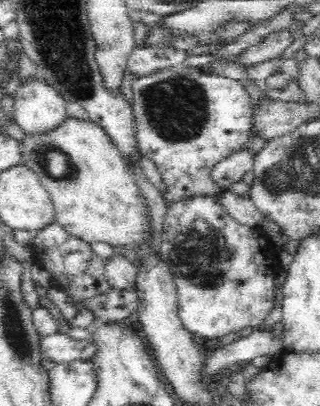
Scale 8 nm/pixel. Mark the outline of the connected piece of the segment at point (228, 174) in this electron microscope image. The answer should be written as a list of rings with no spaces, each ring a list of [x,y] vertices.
[[[245,147],[216,164],[212,172],[213,180],[222,189],[228,189],[231,184],[242,181],[242,177],[246,172],[253,171],[254,162],[254,150]]]

